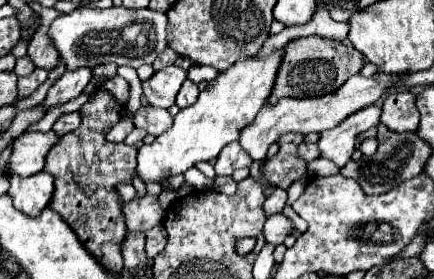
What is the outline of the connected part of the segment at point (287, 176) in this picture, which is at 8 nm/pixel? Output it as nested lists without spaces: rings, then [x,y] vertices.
[[[287,134],[279,138],[281,150],[273,158],[265,160],[265,178],[271,186],[281,186],[287,190],[291,182],[305,176],[307,162],[295,158],[295,148],[301,144],[301,140],[301,134]]]

